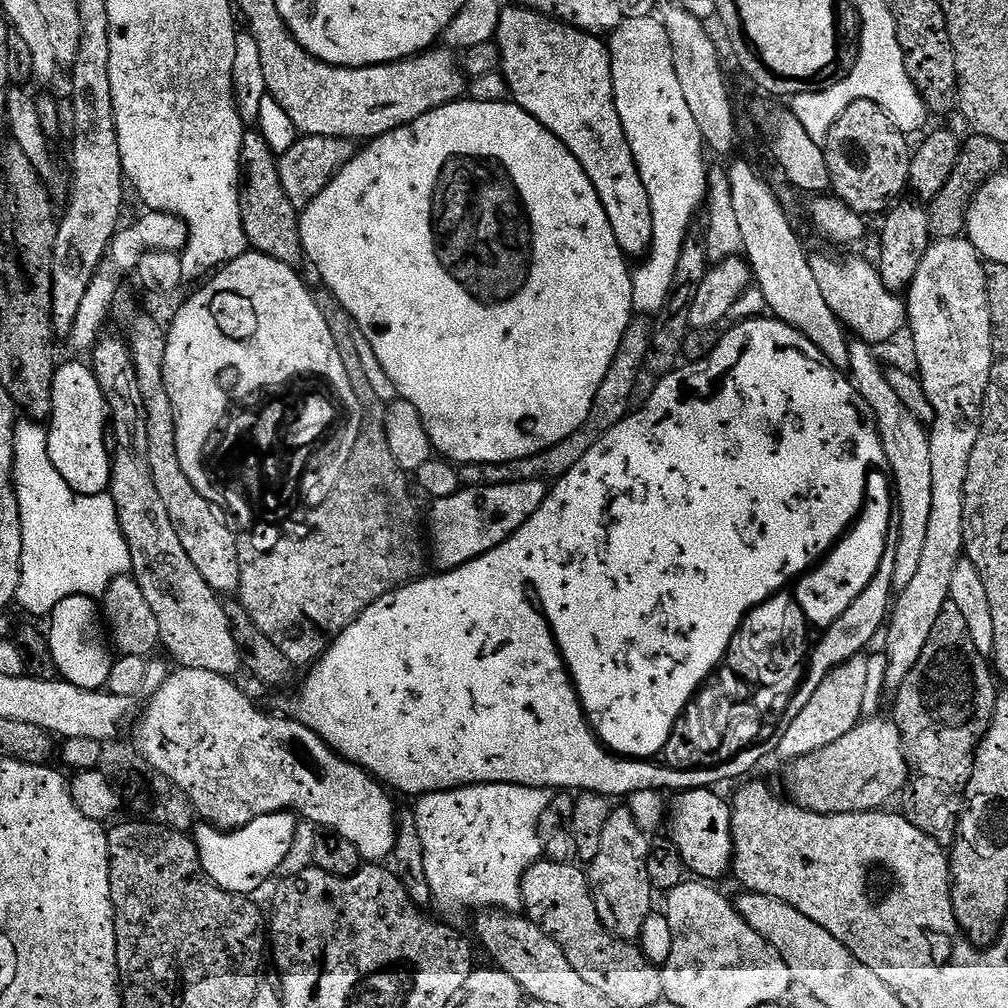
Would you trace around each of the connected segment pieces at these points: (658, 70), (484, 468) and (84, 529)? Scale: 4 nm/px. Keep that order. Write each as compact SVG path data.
M655 15L623 20L611 33L610 51L618 118L622 118L622 130L626 130L626 138L630 142L634 162L642 174L646 194L650 194L650 214L654 218L652 245L637 263L641 264L637 268L635 265L632 272L632 307L640 314L657 314L663 310L672 293L679 258L682 257L684 244L690 239L688 231L692 228L692 219L704 204L704 195L708 192L708 228L706 236L702 238L707 263L715 266L741 251L738 217L735 215L734 202L731 201L727 169L723 165L716 166L708 174L708 168L704 165L706 145L694 117L690 114L686 98L682 95L682 86L678 83L678 74L674 70L674 50L670 50L670 34L666 34L663 20Z
M633 318L626 326L626 334L622 334L622 342L618 346L618 354L614 362L610 362L610 370L598 386L598 394L594 398L594 406L586 418L586 422L570 438L562 438L554 446L542 450L538 454L528 456L525 460L511 460L501 464L466 464L459 469L461 481L465 485L475 486L489 482L499 482L509 484L510 482L522 482L523 480L543 480L545 482L555 482L560 480L569 472L576 463L611 430L622 422L630 411L628 403L632 400L632 395L636 392L636 379L640 376L640 370L645 367L645 360L648 354L648 341L652 334L652 324L644 318Z
M27 418L16 421L14 436L13 470L17 504L20 507L22 554L21 580L17 588L15 603L21 604L32 616L47 617L64 598L84 595L103 597L105 590L120 576L132 571L132 559L126 538L120 529L116 507L111 493L94 496L74 492L63 476L58 474L47 452L48 429L43 423Z

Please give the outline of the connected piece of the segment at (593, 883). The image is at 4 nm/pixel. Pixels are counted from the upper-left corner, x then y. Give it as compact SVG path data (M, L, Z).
M613 807L612 813L606 818L606 826L602 829L598 854L590 861L587 874L598 918L602 926L617 940L635 941L647 916L654 912L654 889L650 874L646 874L649 843L649 833L639 828L630 808Z

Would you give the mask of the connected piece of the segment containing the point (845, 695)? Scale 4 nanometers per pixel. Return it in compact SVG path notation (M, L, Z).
M861 654L850 657L842 662L837 668L832 668L826 678L822 678L822 686L811 696L810 702L802 709L802 714L791 722L787 727L778 748L775 752L777 757L784 759L784 762L797 760L800 756L814 754L814 750L822 750L822 746L830 746L830 742L838 742L842 734L850 734L854 726L862 719L862 698L866 695L866 662L868 656Z

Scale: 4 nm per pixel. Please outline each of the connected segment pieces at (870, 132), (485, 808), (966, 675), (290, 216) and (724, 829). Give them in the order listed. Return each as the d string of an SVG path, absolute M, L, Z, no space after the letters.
M856 100L846 106L822 146L826 166L830 166L831 191L835 197L864 218L871 218L875 212L887 213L908 188L913 154L908 140L874 102Z
M467 784L464 788L451 788L419 797L414 805L416 825L426 858L426 882L430 882L435 903L445 904L448 908L504 909L515 913L521 907L524 872L544 856L538 822L542 818L542 810L550 806L553 795L550 788Z
M948 599L946 606L942 606L942 614L938 614L938 622L934 622L934 630L930 630L930 639L926 641L926 650L922 650L922 658L918 658L914 670L906 674L906 682L902 682L900 689L894 693L894 719L904 743L908 767L915 776L910 784L912 805L906 809L906 815L911 824L935 840L952 842L958 835L960 814L966 803L976 748L994 718L997 699L997 677L978 646L974 646L966 626L966 617Z
M259 130L245 131L242 138L242 154L240 155L240 209L242 210L242 230L246 230L246 238L248 239L248 247L251 251L261 252L264 256L274 258L283 264L290 264L293 266L299 265L299 260L305 259L304 247L302 246L302 238L300 237L300 217L298 209L292 205L290 198L286 198L286 190L282 190L282 178L280 177L280 165L278 163L278 156L272 152L270 145Z
M712 788L677 791L666 819L667 827L672 827L670 839L682 854L685 869L704 882L720 882L716 880L727 877L732 867L732 809L716 792Z

